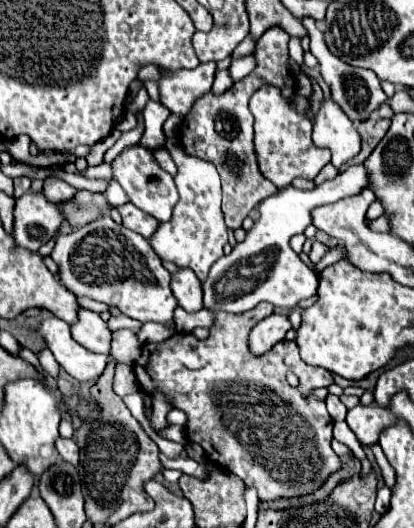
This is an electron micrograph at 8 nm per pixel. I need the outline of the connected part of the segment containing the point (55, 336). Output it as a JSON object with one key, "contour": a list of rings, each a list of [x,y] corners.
{"contour":[[[47,318],[41,322],[39,332],[47,342],[47,348],[53,352],[55,360],[79,382],[97,380],[107,364],[105,354],[95,354],[77,344],[69,332],[69,324],[59,318]]]}

